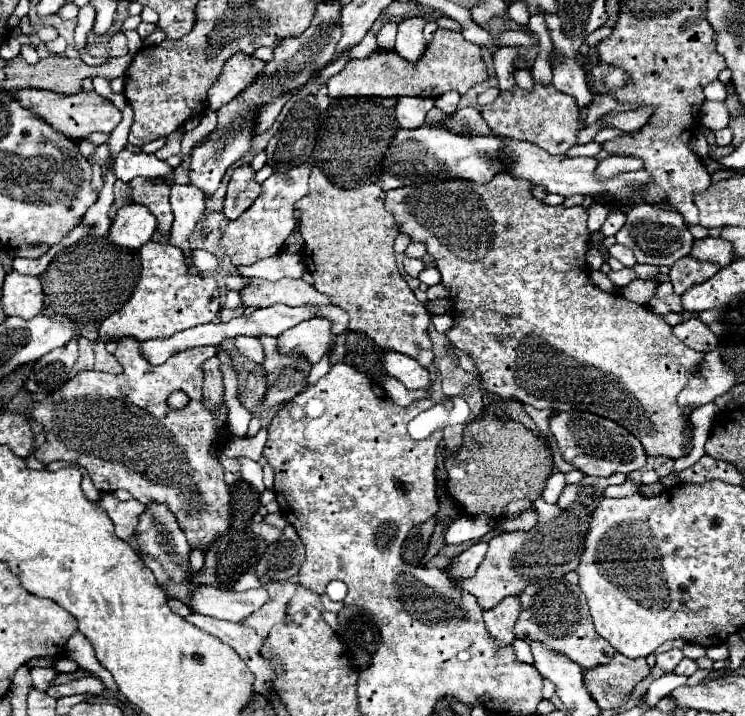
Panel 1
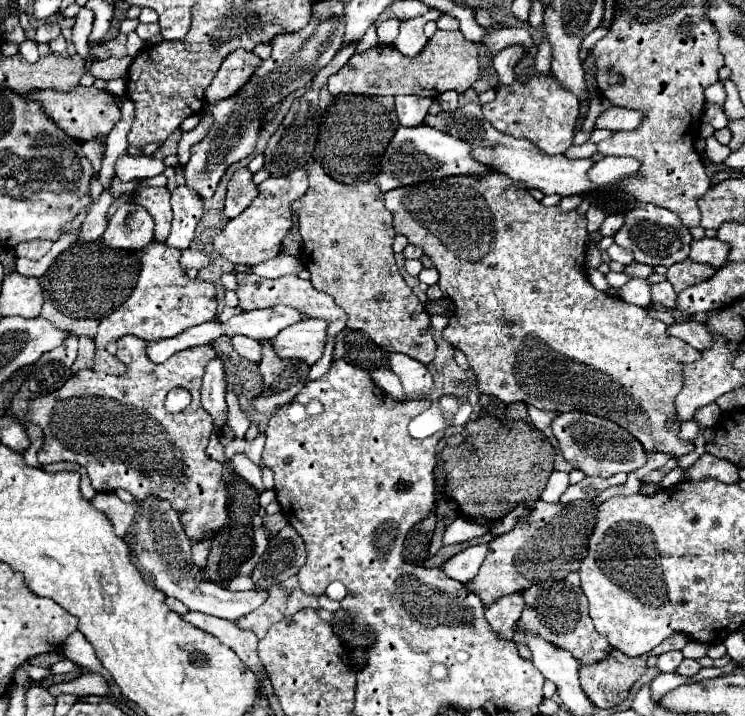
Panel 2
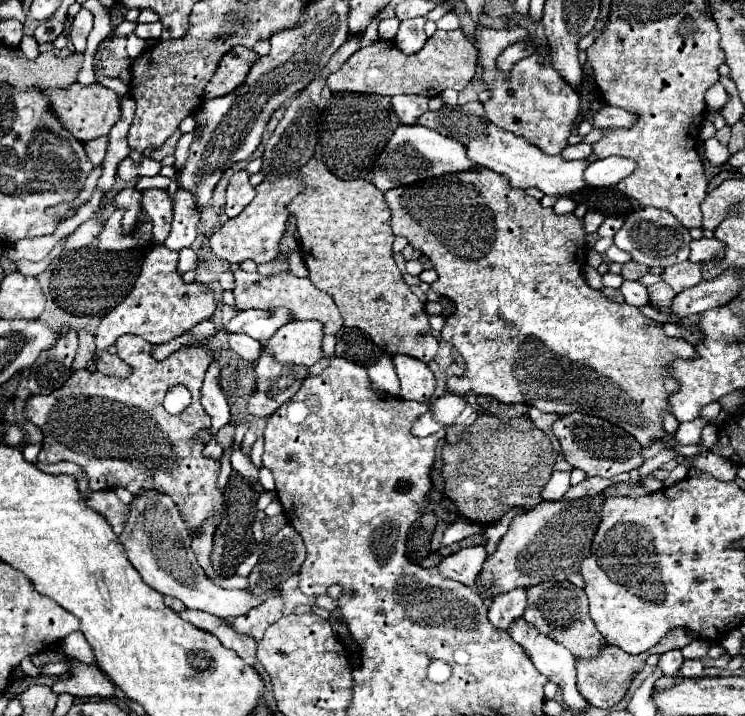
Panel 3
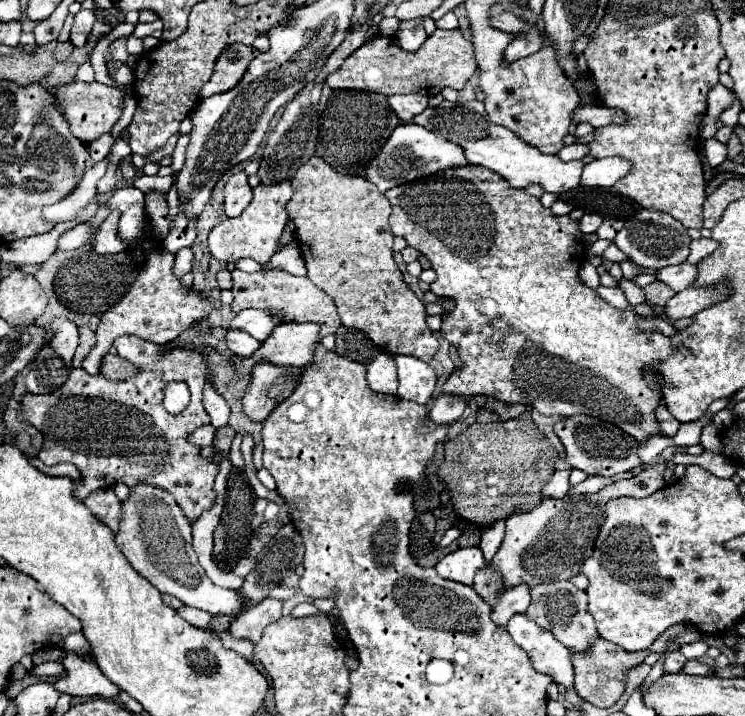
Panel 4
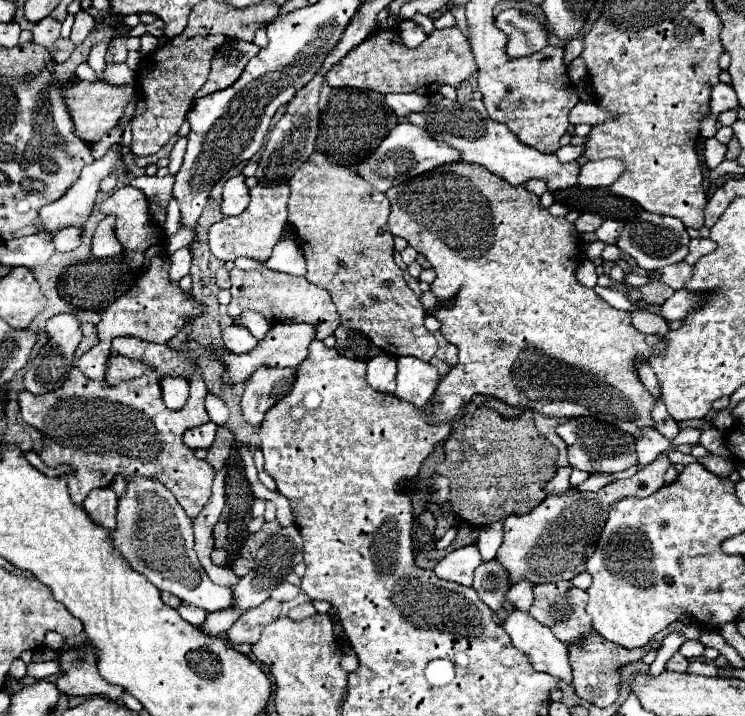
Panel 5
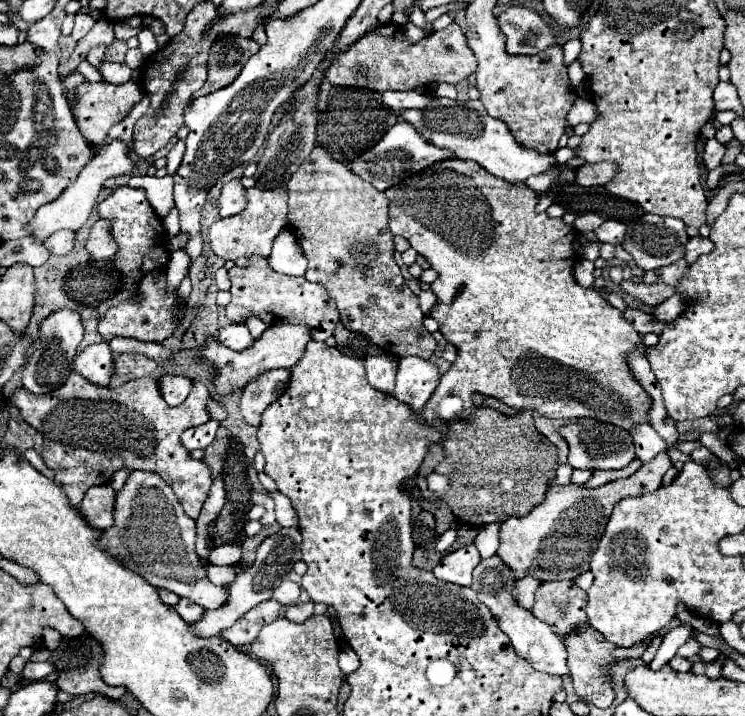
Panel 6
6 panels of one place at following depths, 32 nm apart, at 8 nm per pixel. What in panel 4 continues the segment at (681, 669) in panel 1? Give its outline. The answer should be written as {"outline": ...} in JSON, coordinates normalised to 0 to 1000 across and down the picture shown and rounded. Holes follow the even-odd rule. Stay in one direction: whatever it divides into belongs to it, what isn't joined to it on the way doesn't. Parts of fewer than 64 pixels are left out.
{"outline":[[[923,922],[923,925],[918,927],[915,939],[918,939],[918,941],[929,941],[929,944],[950,944],[950,941],[956,941],[956,933],[948,930],[948,927],[940,925],[940,922]]]}

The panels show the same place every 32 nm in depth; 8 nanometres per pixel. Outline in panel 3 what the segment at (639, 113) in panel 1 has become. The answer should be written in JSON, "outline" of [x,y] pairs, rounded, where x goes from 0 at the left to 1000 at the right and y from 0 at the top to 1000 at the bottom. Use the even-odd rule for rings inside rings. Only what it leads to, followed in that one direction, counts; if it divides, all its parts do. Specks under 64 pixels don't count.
{"outline":[[[811,148],[803,159],[792,159],[787,156],[784,165],[795,165],[797,168],[797,179],[848,179],[848,173],[854,170],[854,159],[838,156],[835,151],[824,151],[824,148]]]}

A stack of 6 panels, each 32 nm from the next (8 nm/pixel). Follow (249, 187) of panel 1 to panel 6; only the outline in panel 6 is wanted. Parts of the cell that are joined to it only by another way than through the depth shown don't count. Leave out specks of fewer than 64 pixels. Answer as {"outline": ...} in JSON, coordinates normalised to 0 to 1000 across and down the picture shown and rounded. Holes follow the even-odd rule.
{"outline":[[[322,249],[309,251],[301,257],[298,263],[298,274],[295,274],[295,302],[317,302],[330,291],[330,263],[325,260]]]}

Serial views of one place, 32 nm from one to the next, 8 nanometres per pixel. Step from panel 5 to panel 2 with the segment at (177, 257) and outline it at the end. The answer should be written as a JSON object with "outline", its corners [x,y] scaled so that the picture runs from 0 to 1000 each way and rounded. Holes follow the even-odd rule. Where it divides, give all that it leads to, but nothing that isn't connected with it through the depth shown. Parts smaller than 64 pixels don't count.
{"outline":[[[252,346],[252,349],[247,349],[247,352],[244,352],[244,372],[247,372],[247,377],[252,377],[252,374],[271,377],[271,374],[285,372],[285,369],[287,369],[285,358],[282,358],[282,355],[277,355],[277,352],[271,352],[271,349]]]}

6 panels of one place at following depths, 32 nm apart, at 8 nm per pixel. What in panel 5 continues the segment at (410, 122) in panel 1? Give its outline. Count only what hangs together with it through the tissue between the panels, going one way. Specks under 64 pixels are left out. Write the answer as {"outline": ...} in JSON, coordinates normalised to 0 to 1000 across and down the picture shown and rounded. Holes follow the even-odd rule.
{"outline":[[[521,131],[518,145],[534,159],[534,165],[545,165],[553,156],[569,154],[577,145],[577,140],[564,131]]]}

